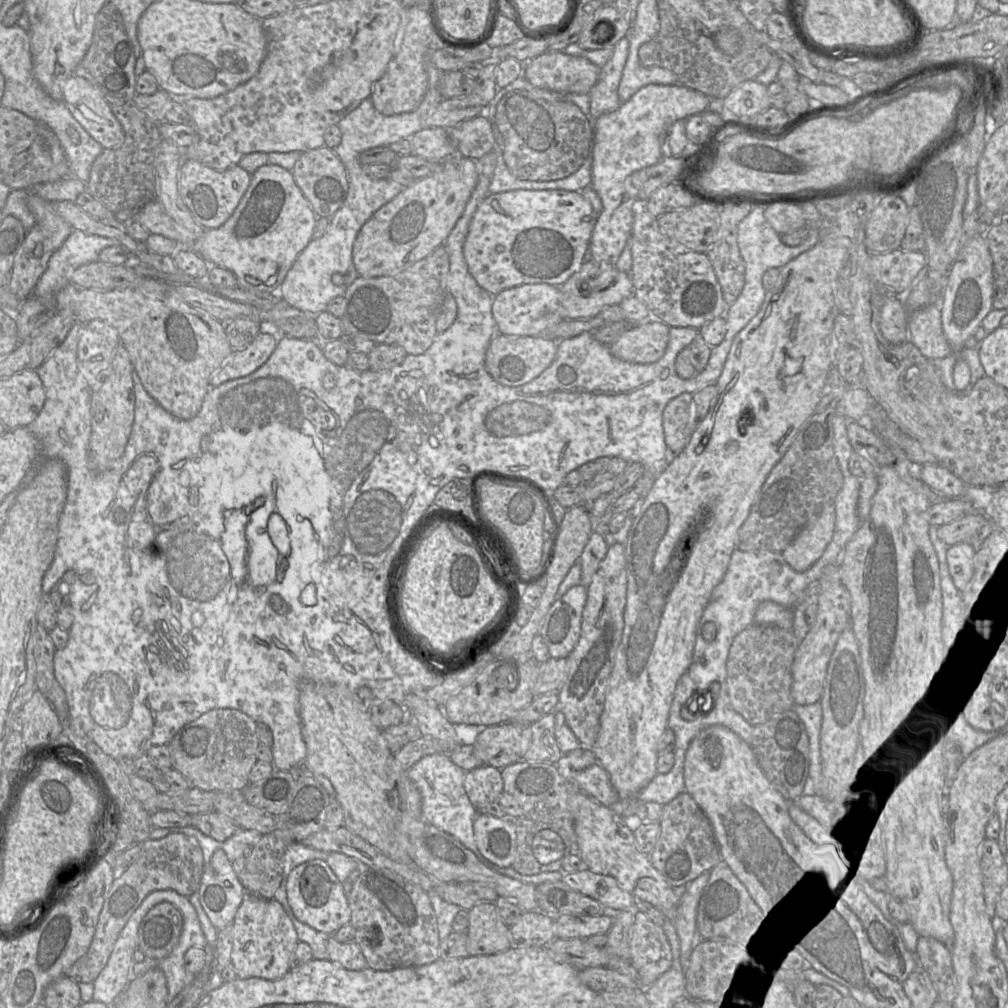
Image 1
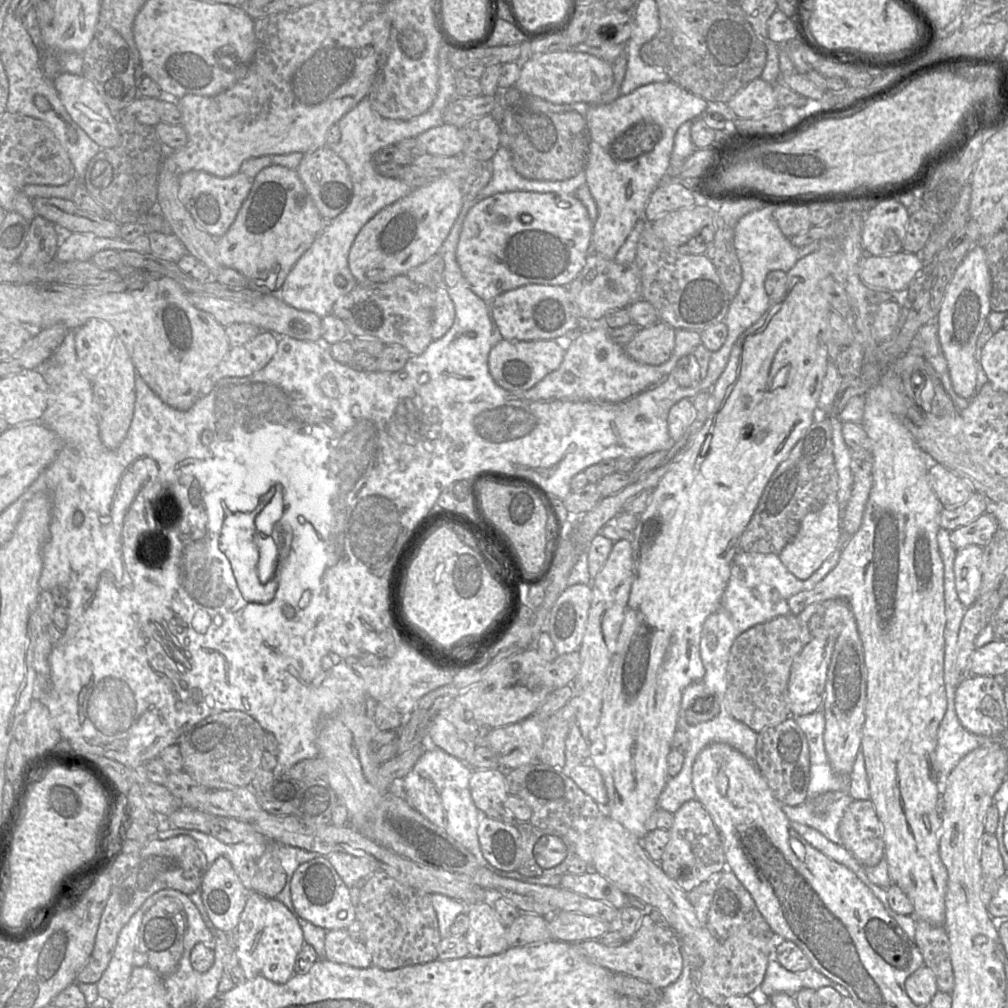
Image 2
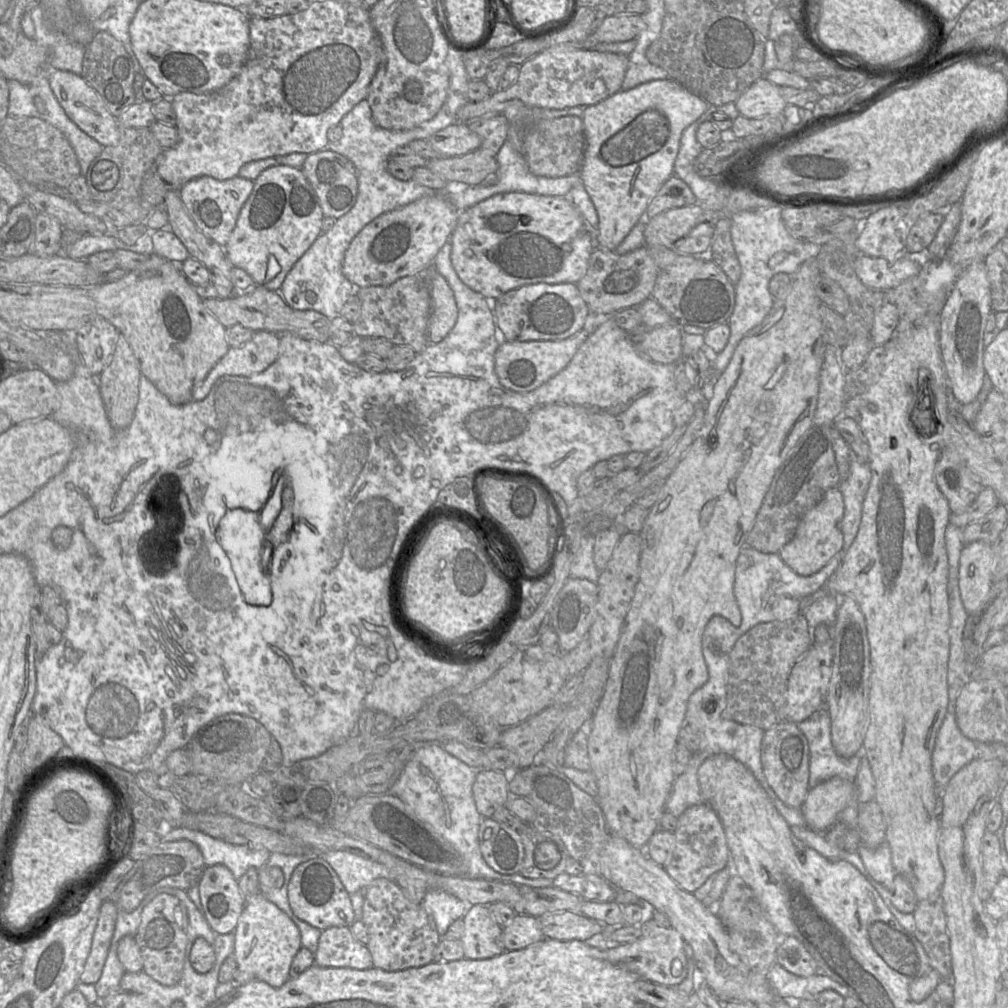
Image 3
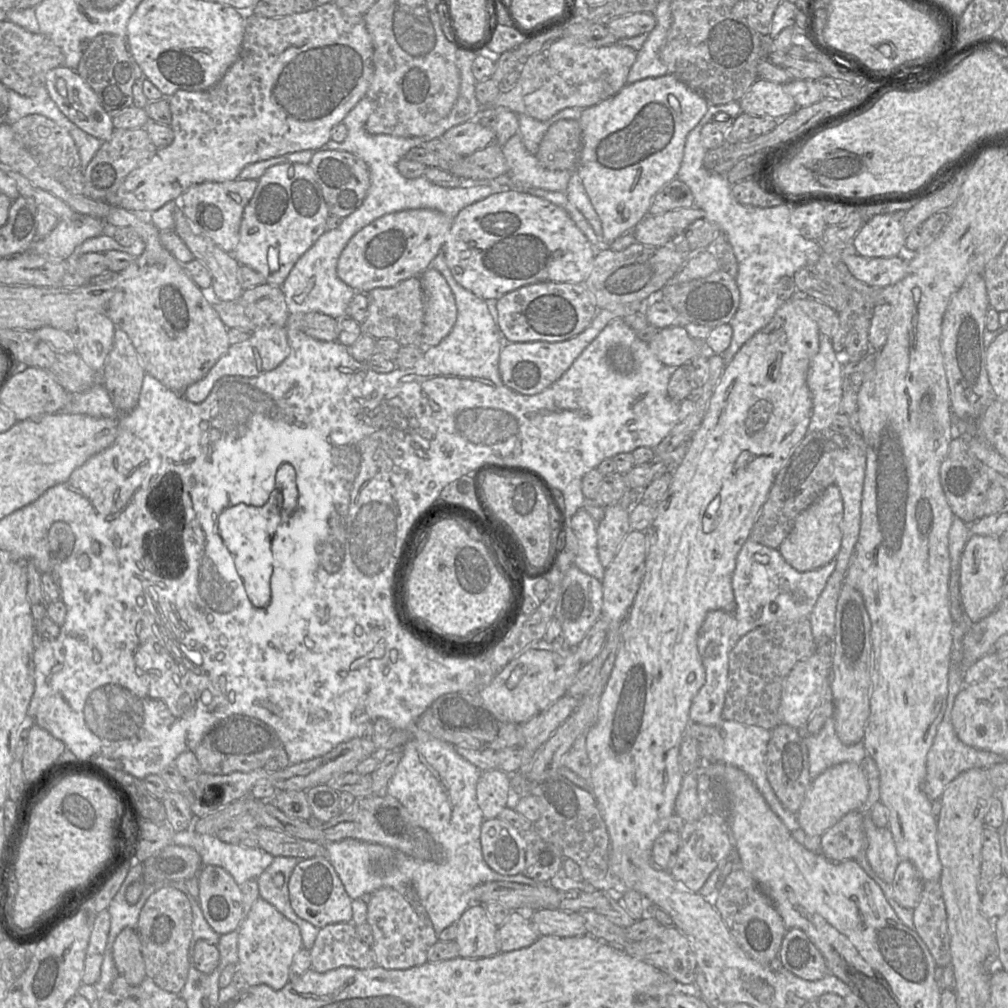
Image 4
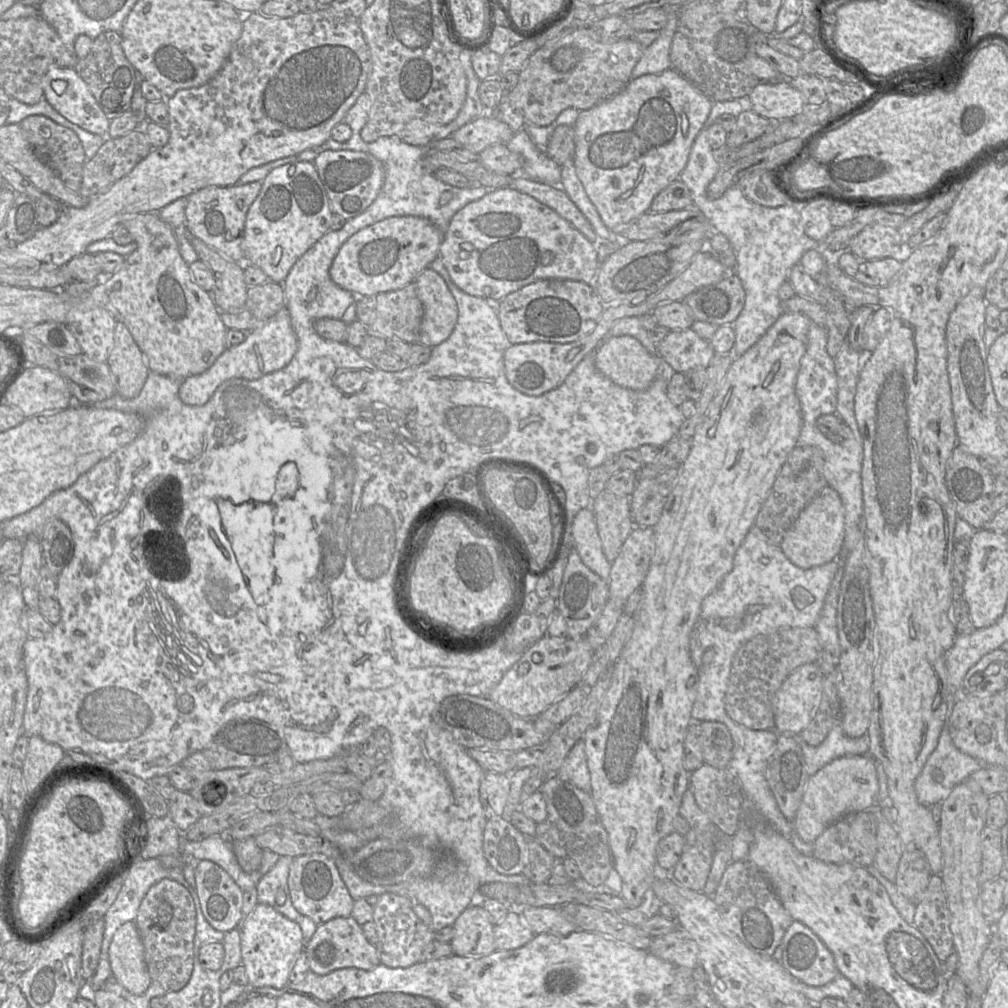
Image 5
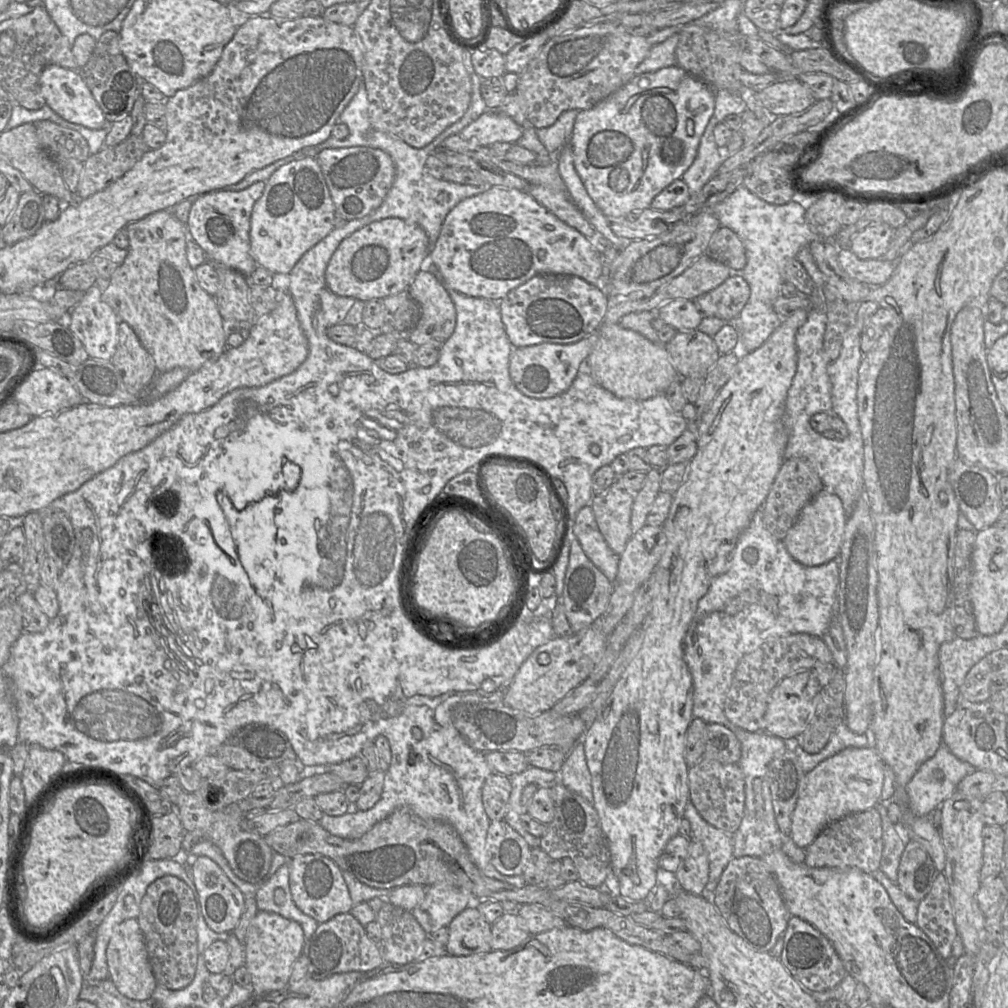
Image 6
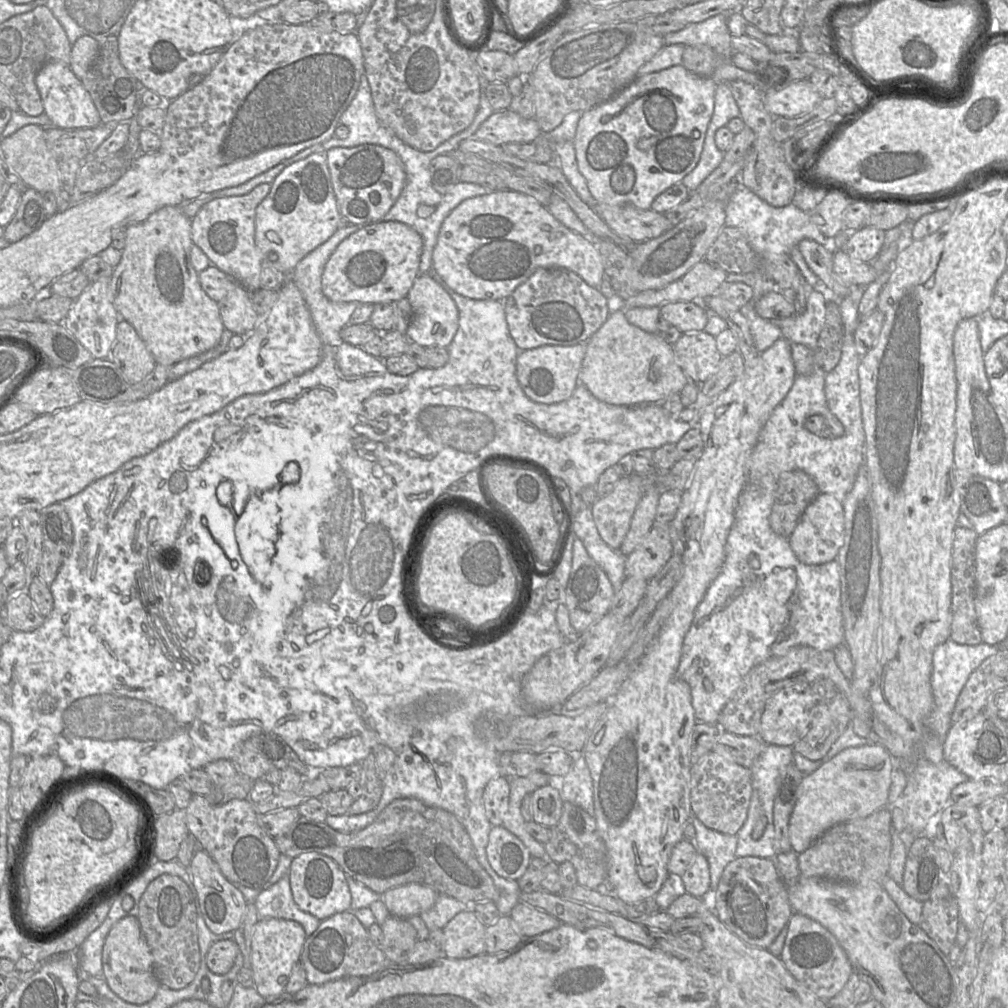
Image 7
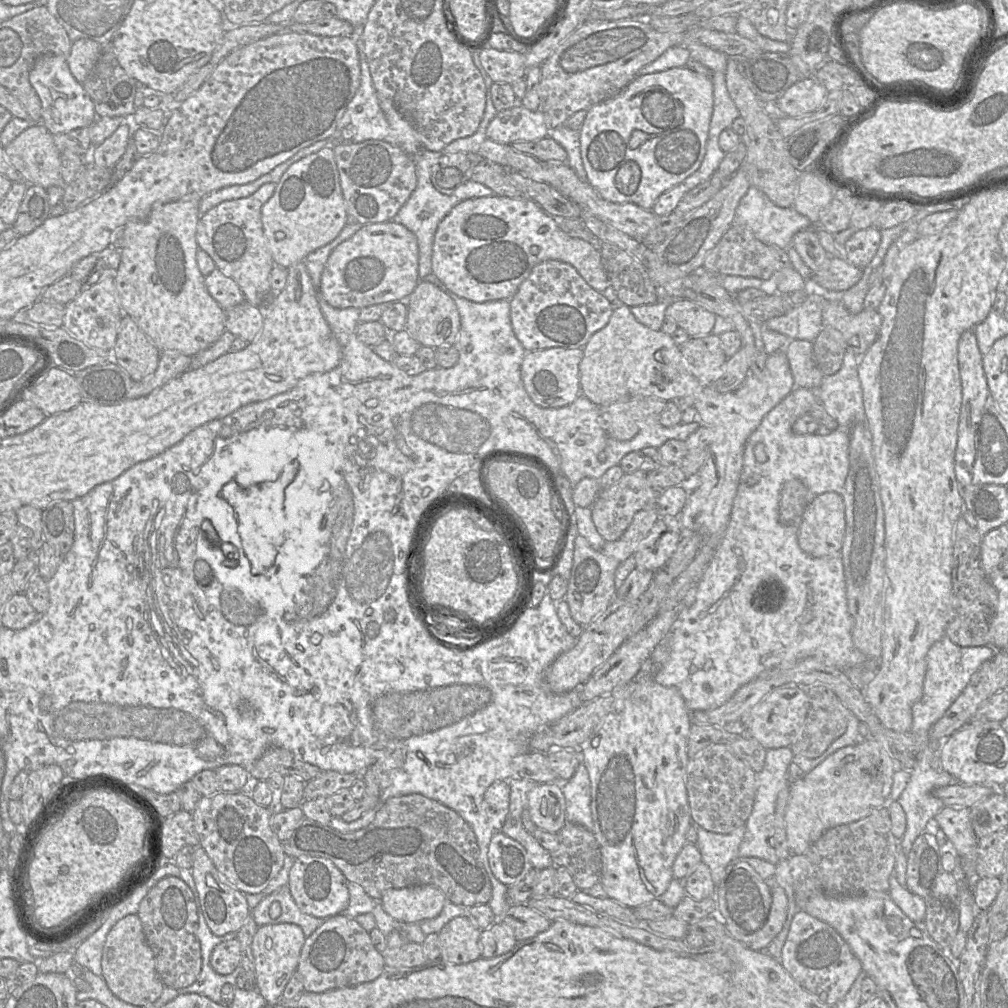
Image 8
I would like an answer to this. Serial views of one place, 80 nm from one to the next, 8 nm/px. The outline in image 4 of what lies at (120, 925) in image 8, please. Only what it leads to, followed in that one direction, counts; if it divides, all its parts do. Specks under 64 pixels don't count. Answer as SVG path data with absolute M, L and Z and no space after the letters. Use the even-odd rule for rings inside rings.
M126 927L118 934L112 954L119 975L132 986L140 985L146 972L140 939L135 929Z

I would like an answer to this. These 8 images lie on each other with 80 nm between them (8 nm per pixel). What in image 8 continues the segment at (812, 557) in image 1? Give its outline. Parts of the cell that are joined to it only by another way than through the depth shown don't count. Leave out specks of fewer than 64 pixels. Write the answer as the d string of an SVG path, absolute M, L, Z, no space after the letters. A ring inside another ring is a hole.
M836 492L814 496L797 529L800 549L816 558L839 554L845 535L844 503Z

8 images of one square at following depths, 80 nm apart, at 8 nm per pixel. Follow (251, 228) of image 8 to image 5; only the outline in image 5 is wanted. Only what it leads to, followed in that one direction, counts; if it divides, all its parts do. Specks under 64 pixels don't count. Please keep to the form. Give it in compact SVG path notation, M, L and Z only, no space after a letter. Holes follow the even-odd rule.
M262 182L230 187L209 186L197 190L187 198L185 226L191 236L202 240L210 248L237 263L244 263L242 239L246 215L258 196Z

